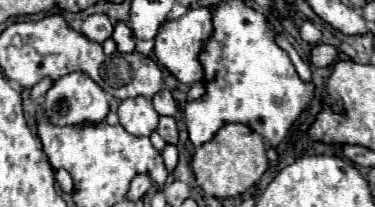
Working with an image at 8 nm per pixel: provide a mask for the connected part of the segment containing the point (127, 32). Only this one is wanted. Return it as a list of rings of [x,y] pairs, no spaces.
[[[118,21],[114,25],[112,39],[116,41],[120,53],[132,53],[134,51],[134,35],[132,35],[132,29],[124,21]]]

